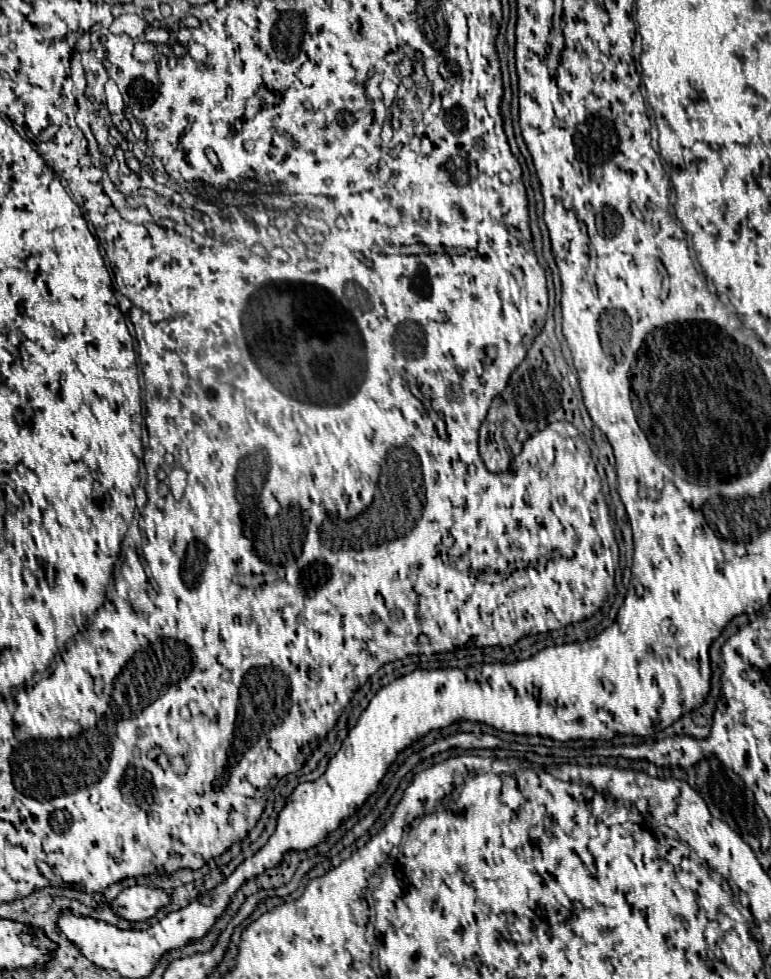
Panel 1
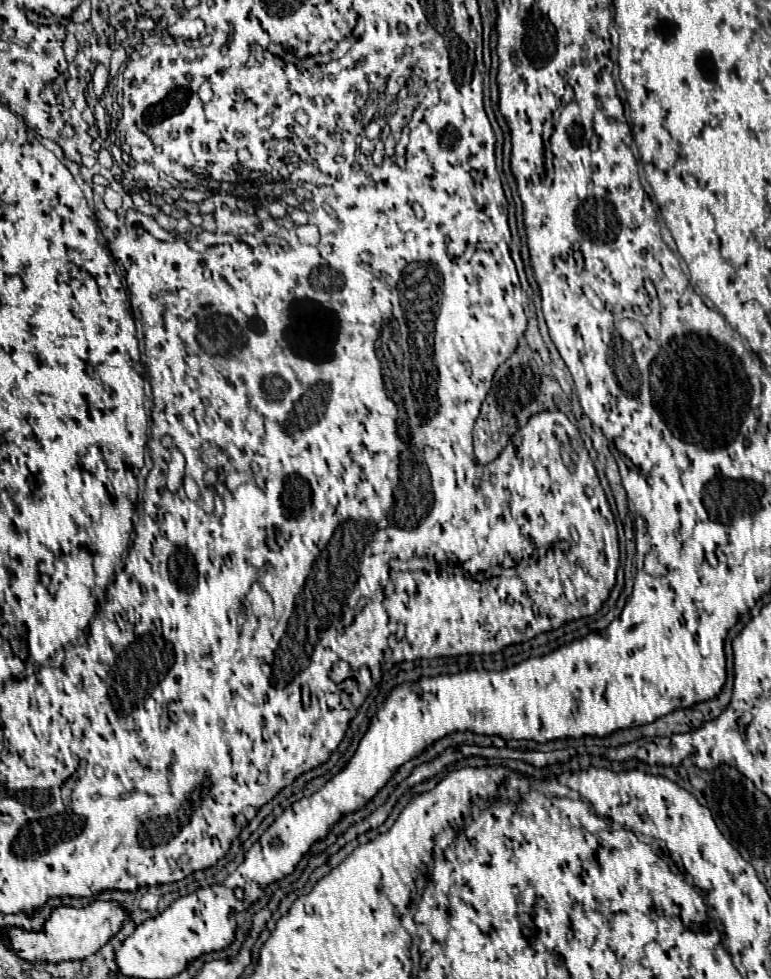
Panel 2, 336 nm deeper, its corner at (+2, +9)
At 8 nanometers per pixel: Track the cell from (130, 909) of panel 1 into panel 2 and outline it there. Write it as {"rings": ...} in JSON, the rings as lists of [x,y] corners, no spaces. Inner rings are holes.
{"rings":[[[95,900],[85,908],[59,906],[45,920],[41,930],[25,930],[17,926],[9,926],[1,930],[1,938],[7,940],[9,950],[13,950],[21,960],[27,962],[69,962],[69,960],[85,960],[93,956],[105,942],[109,942],[127,920],[129,912],[115,900],[103,902]]]}

